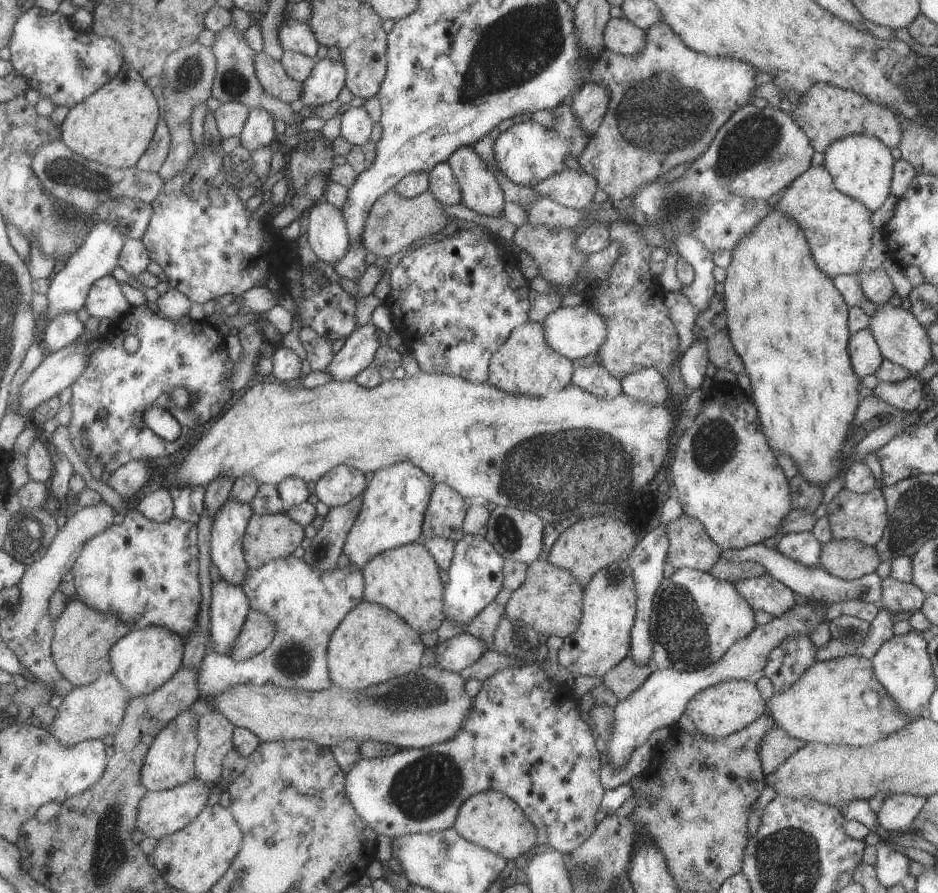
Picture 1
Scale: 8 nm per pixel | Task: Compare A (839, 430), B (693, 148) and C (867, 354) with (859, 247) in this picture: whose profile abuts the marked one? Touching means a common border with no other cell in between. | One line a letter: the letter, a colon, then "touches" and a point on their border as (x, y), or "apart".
A: touches (805, 240)
B: apart
C: apart

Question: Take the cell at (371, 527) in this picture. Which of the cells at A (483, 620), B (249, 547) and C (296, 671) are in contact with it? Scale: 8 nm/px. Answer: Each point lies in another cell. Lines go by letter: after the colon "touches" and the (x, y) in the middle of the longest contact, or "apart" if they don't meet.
A: apart
B: apart
C: touches (355, 566)

